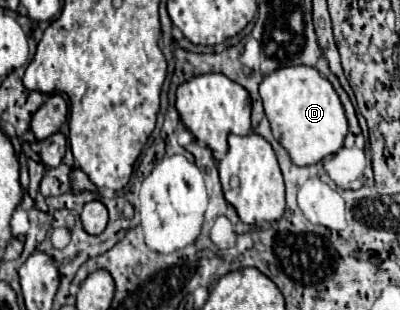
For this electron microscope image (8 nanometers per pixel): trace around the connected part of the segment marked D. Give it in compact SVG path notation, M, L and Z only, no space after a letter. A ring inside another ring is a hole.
M292 65L276 69L262 79L260 97L274 139L288 151L294 165L314 165L342 147L344 137L348 135L344 107L330 81L322 77L314 67Z

